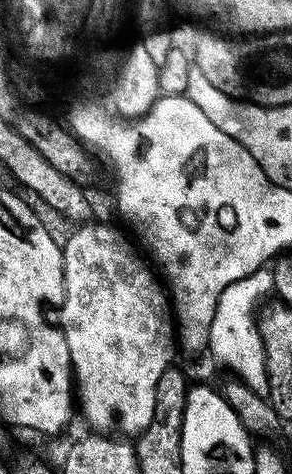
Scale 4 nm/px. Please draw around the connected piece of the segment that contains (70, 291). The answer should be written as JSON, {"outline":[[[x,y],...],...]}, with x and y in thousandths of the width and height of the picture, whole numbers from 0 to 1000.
{"outline":[[[291,470],[274,477],[277,483],[236,511],[219,511],[216,532],[223,538],[223,629],[202,648],[202,684],[223,698],[229,732],[236,734],[236,753],[250,759],[250,791],[257,797],[257,829],[271,840],[271,863],[291,869],[291,880],[308,888],[315,903],[332,909],[397,909],[414,918],[455,914],[476,918],[517,892],[524,867],[531,863],[531,816],[558,791],[558,783],[582,776],[599,745],[599,679],[586,658],[586,635],[545,591],[541,578],[521,565],[483,553],[483,542],[462,527],[442,519],[442,508],[401,483],[384,483],[373,475],[318,475],[322,470]]]}

